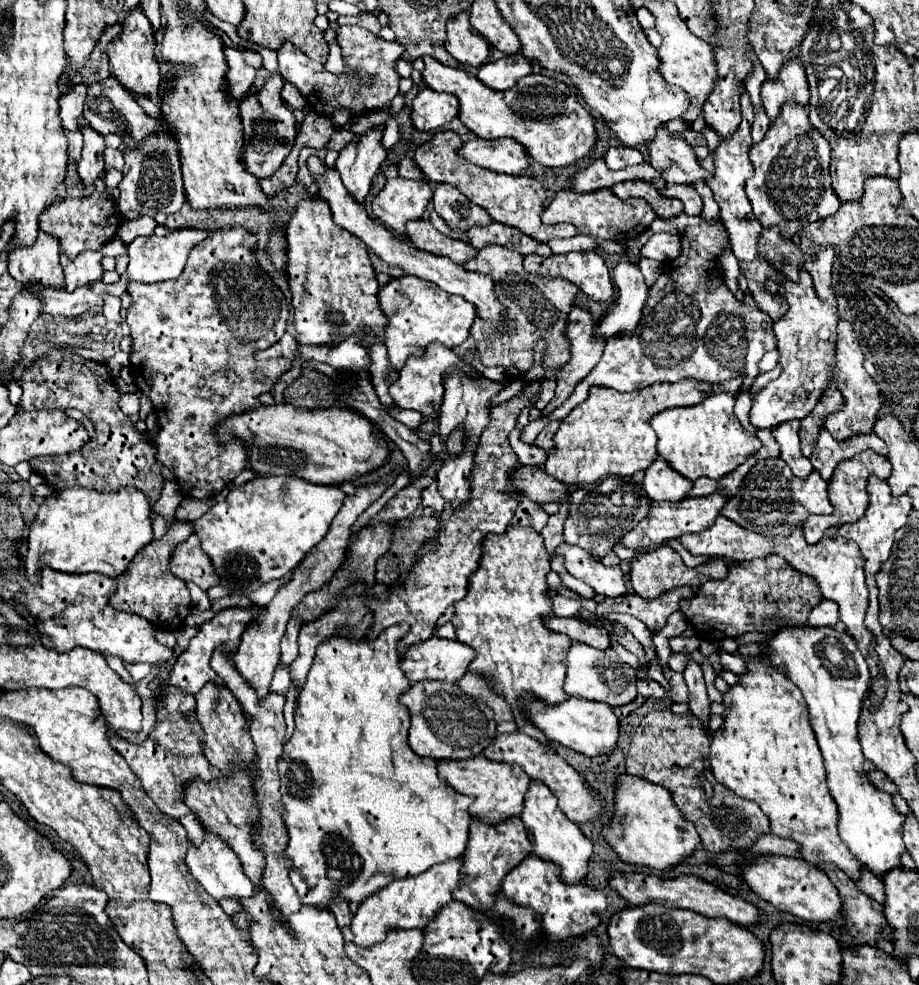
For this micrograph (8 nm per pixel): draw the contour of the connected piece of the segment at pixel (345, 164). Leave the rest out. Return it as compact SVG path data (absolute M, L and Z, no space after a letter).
M383 125L369 129L361 135L361 141L349 143L339 153L339 159L335 163L343 185L347 187L351 197L355 197L355 201L361 205L371 189L371 179L375 177L387 155L381 147L381 135Z

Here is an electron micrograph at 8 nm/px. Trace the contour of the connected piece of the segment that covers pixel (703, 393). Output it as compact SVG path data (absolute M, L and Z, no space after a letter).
M689 379L677 383L657 383L629 393L609 387L591 387L587 401L577 405L561 421L561 427L553 437L553 451L547 453L547 461L537 467L571 487L591 485L605 477L631 477L635 471L651 465L657 457L657 435L653 433L649 419L669 407L697 405L713 393L713 387L713 383Z

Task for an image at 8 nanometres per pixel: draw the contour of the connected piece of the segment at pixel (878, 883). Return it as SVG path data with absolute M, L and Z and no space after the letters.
M864 865L861 867L861 873L861 878L855 881L858 889L883 906L885 895L882 879L873 875Z

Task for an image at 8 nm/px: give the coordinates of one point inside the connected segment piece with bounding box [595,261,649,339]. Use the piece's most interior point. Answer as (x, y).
(624, 313)

